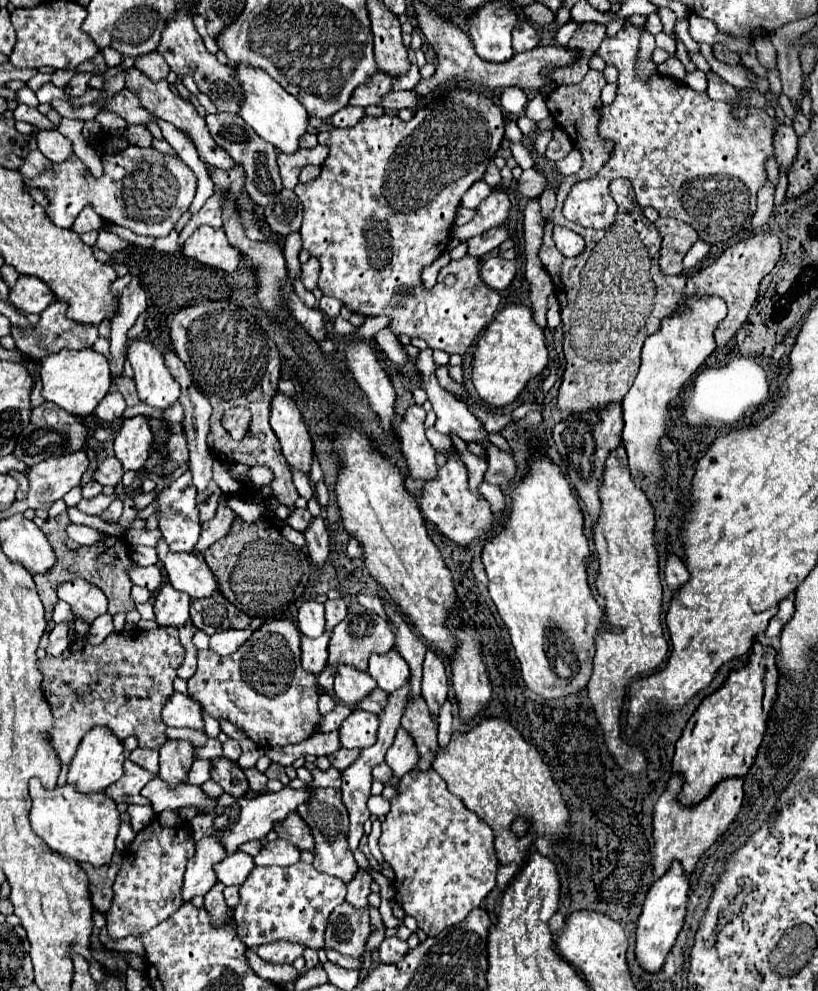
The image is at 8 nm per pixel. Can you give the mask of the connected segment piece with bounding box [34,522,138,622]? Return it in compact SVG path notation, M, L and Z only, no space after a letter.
M46 522L42 526L42 532L46 534L46 538L50 540L58 560L56 560L56 566L54 570L50 572L50 576L34 576L34 582L36 582L36 588L38 588L38 594L40 594L40 600L46 608L46 620L50 622L52 620L52 610L58 602L58 596L56 596L56 588L62 584L62 582L68 582L72 578L82 578L90 584L94 584L96 588L100 588L106 596L108 596L108 614L118 614L118 612L130 612L136 608L134 600L130 598L130 588L134 586L132 580L130 580L130 570L134 566L138 566L132 558L130 558L130 544L126 542L126 538L122 536L106 536L104 532L100 532L100 540L96 544L92 544L90 548L76 548L76 550L70 550L66 546L66 540L68 540L68 534L66 534L66 526L70 522Z

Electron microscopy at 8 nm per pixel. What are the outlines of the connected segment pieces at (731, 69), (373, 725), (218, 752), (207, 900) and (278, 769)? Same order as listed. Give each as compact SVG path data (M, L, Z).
M700 43L700 53L705 57L710 68L720 76L724 78L728 84L736 86L736 88L750 88L752 82L744 70L742 64L738 66L730 66L730 64L724 64L724 62L718 62L712 54L712 48L706 43Z
M352 712L340 726L340 742L344 748L368 748L376 744L378 716L372 712Z
M208 740L208 744L204 748L196 750L198 758L218 758L222 756L222 744L220 740Z
M216 882L204 896L204 908L210 912L210 918L214 920L214 924L222 924L222 920L226 918L226 900L224 900L224 884Z
M270 764L270 768L266 770L266 776L272 780L272 778L276 778L276 780L280 780L284 786L288 786L290 784L290 778L288 778L288 774L284 772L284 768L282 766L278 766L278 764Z

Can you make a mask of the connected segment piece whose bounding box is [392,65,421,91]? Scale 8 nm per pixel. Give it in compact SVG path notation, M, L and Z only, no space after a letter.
M412 65L408 72L393 82L393 91L412 90L421 80L419 69L417 66Z

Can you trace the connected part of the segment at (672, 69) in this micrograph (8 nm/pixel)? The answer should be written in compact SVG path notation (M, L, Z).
M676 56L666 60L664 64L660 64L658 72L660 72L660 76L670 76L674 80L684 80L684 76L686 76L686 70L682 68L682 62Z

